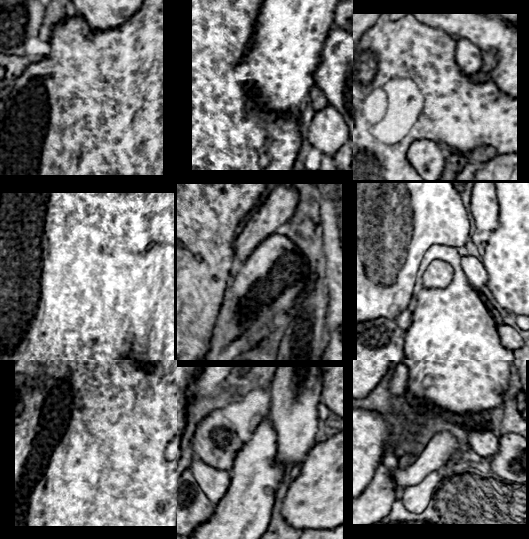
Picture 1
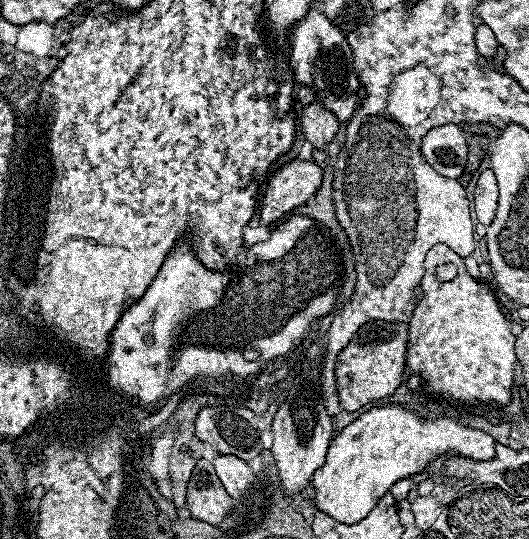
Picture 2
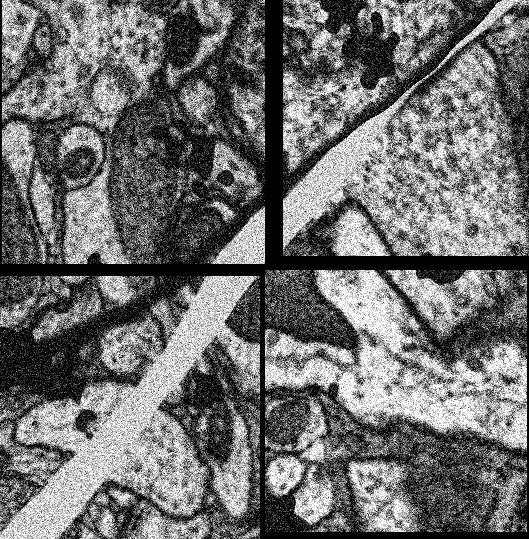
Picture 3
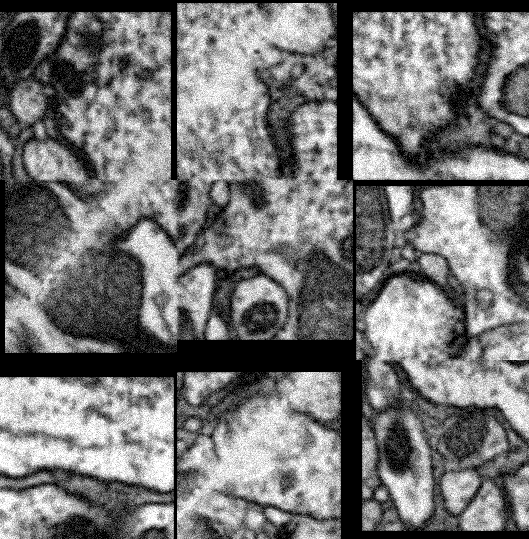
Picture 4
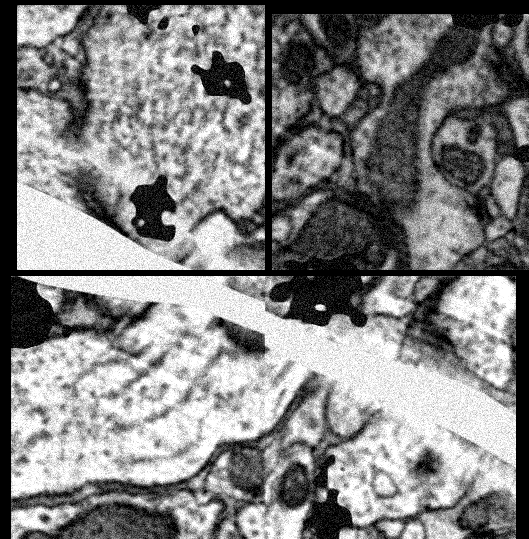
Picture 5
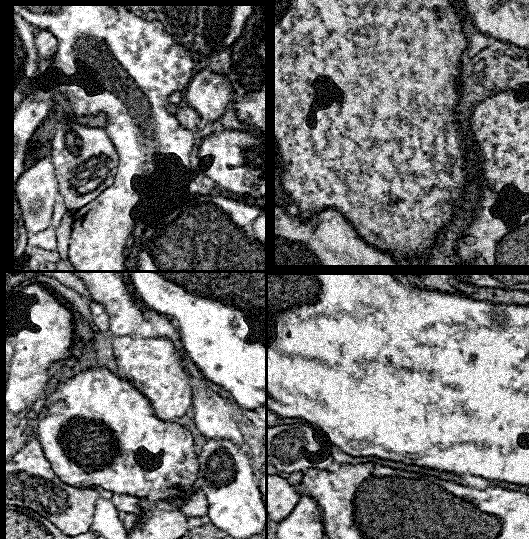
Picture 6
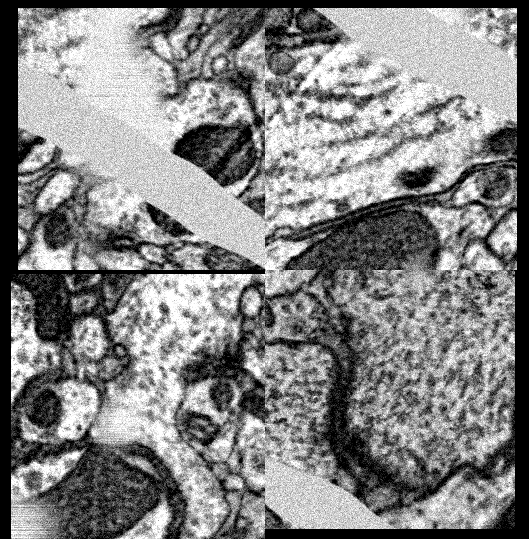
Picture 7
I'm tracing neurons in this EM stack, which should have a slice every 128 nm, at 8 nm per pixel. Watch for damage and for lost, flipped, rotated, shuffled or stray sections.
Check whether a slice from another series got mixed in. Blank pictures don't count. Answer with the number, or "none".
none

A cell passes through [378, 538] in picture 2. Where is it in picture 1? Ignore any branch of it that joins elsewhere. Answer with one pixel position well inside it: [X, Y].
[375, 503]

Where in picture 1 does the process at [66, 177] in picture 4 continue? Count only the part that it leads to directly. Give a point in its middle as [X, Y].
[282, 203]

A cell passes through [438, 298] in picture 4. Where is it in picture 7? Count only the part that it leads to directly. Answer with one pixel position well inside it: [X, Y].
[256, 57]

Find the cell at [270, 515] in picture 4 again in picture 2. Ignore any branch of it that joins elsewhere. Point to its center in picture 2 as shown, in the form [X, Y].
[400, 491]

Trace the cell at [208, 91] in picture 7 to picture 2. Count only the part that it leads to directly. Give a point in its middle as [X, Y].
[366, 460]

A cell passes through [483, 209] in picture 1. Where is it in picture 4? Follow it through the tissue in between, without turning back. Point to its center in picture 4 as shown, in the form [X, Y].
[398, 192]

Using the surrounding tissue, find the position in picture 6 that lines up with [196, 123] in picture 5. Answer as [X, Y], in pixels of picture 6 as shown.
[358, 129]

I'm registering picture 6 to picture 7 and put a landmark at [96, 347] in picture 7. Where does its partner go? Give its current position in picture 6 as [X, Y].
[198, 91]

